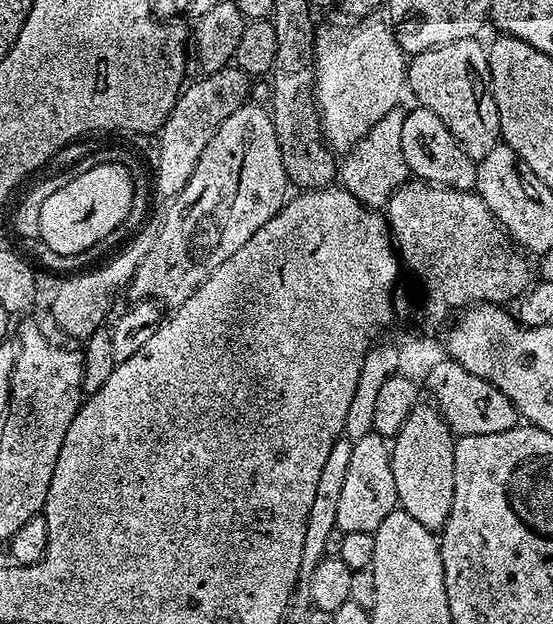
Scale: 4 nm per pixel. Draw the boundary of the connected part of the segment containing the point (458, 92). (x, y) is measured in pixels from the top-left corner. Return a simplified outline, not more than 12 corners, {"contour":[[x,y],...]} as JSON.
{"contour":[[468,38],[414,55],[416,105],[476,163],[502,141],[489,52]]}

